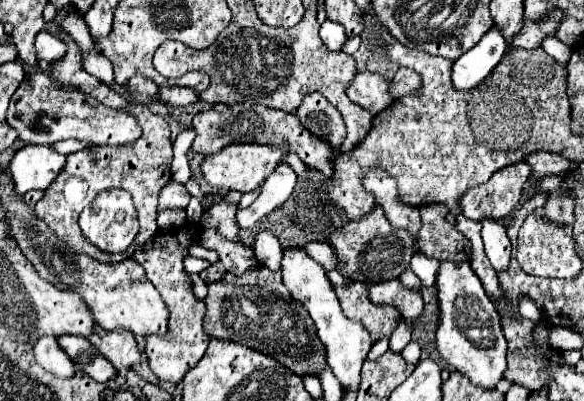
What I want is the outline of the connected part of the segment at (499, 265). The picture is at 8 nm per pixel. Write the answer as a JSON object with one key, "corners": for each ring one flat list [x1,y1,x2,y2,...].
{"corners":[[495,219,481,221,481,237,485,245,485,255,495,271,507,269,511,257,511,241,505,233,505,225]]}

